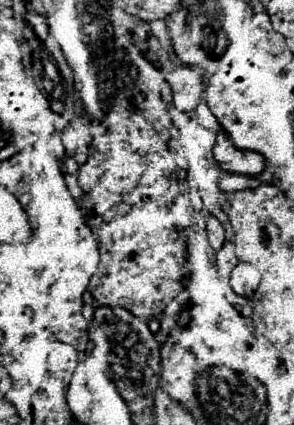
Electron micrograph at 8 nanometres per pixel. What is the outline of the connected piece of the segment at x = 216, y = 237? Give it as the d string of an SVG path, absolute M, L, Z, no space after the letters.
M206 216L206 236L208 236L212 248L216 248L216 250L222 246L222 242L226 238L224 228L220 226L220 222L214 216Z

